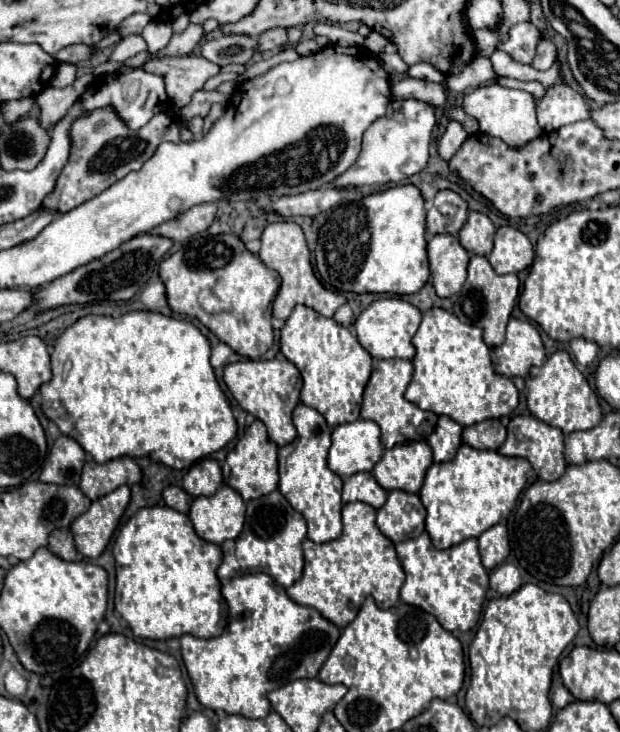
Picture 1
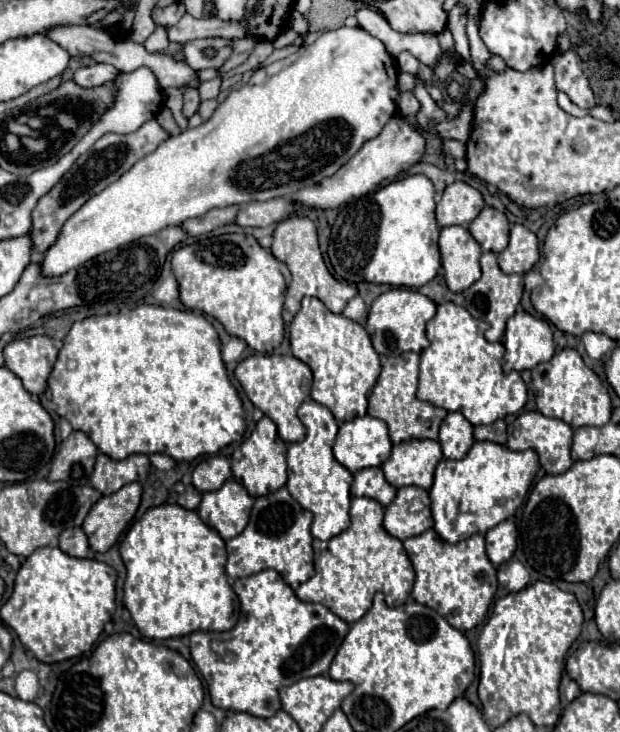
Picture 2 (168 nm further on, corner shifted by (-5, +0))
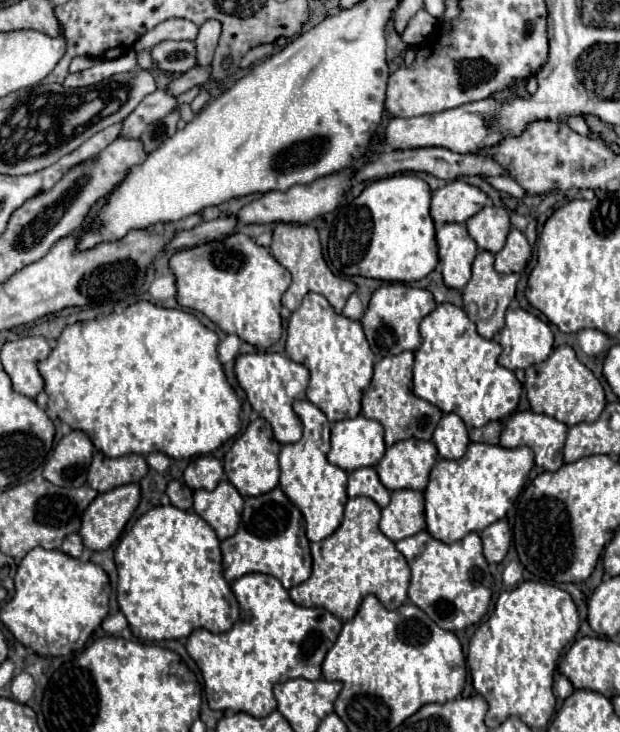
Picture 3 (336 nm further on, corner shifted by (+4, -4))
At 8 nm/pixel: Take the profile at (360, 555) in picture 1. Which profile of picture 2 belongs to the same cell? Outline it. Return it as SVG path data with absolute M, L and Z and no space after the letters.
M352 498L352 524L326 542L314 540L316 574L296 590L296 596L304 602L324 604L348 624L360 620L368 612L376 592L384 592L388 606L402 606L412 592L414 568L402 542L384 530L382 516L384 506L376 500Z

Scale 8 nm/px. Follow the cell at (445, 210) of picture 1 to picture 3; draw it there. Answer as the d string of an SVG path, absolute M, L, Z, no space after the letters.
M455 180L433 192L431 218L437 224L445 224L445 222L463 224L473 214L477 214L485 206L485 202L487 196L479 188Z

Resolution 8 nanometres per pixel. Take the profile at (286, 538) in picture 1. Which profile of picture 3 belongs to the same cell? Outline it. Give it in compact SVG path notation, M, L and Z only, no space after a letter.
M275 488L257 498L245 498L245 510L241 514L241 526L235 536L221 542L223 552L223 576L233 582L245 574L261 572L281 580L289 590L311 576L311 550L305 536L303 514L287 500L281 488Z

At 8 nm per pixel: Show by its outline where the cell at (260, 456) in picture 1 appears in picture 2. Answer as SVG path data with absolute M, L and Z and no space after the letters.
M268 416L256 424L250 438L232 454L232 474L234 480L238 480L254 498L276 492L286 484L286 442L278 436L276 424Z

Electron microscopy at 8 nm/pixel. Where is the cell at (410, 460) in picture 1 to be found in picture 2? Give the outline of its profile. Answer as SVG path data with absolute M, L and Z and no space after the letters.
M408 440L392 448L382 470L394 488L414 484L428 490L434 480L434 468L440 460L442 448L436 440Z

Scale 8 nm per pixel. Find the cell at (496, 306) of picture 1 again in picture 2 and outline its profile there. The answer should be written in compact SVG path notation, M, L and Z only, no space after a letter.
M484 252L482 258L480 258L480 268L482 268L482 278L476 280L466 292L464 292L464 306L466 310L474 316L474 318L480 318L484 322L488 322L488 330L484 332L486 340L490 342L498 342L502 340L504 336L504 330L506 330L506 322L508 318L516 312L516 306L522 298L522 290L524 290L524 282L522 282L522 276L520 274L504 274L498 266L498 258L494 252Z

